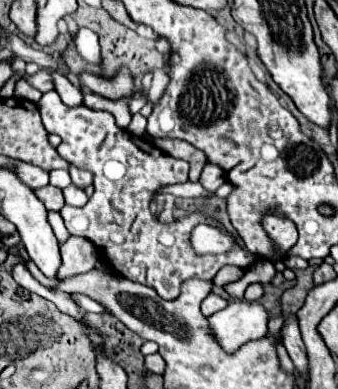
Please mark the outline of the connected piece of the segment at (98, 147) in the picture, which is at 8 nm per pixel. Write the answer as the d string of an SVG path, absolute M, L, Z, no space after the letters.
M54 90L40 98L38 110L46 130L62 138L58 154L72 166L92 170L94 174L92 198L82 208L64 204L60 210L64 224L72 236L92 240L116 274L154 288L164 300L174 300L180 294L180 286L190 278L212 282L222 266L234 264L248 268L256 260L256 256L248 254L242 246L236 246L232 252L220 256L196 256L190 248L190 230L198 222L218 224L216 220L204 214L188 214L186 218L164 225L150 212L152 194L162 184L178 184L188 180L188 162L166 156L160 148L142 137L116 128L116 120L110 112L90 110L86 104L72 108L66 106Z

